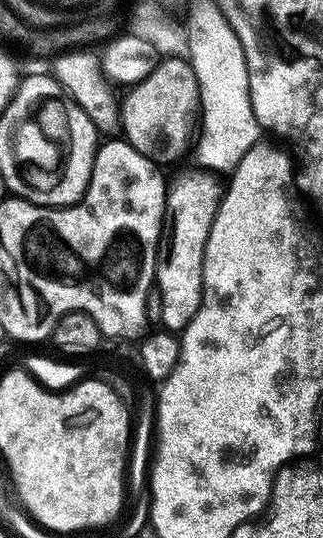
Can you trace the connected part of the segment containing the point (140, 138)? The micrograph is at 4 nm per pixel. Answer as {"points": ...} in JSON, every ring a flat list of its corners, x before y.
{"points":[[163,58,148,77,126,93,120,99,120,131,127,143,159,165,180,158,189,147,191,150,200,119,200,104,196,73,185,58]]}

